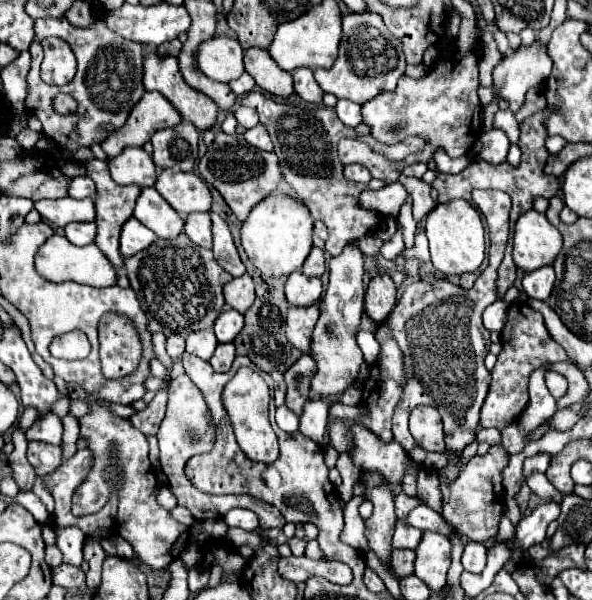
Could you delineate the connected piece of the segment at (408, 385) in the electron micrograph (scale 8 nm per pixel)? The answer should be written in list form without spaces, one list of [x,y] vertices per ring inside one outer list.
[[[489,189],[475,191],[473,203],[485,215],[489,225],[489,267],[481,271],[471,289],[455,287],[445,279],[433,283],[411,283],[387,319],[391,337],[401,347],[405,365],[405,387],[393,413],[393,437],[407,453],[413,453],[413,449],[419,447],[413,445],[413,437],[407,425],[409,413],[415,405],[439,407],[445,425],[445,443],[455,451],[463,451],[465,445],[475,441],[479,411],[491,383],[491,375],[483,365],[483,359],[487,355],[487,335],[481,323],[481,313],[497,299],[495,279],[509,237],[511,201],[507,193]]]

